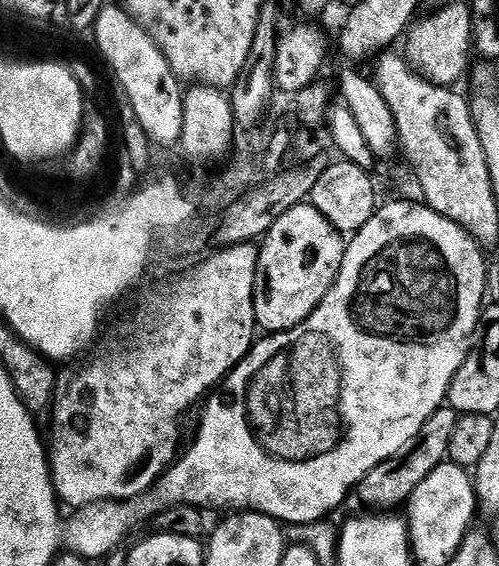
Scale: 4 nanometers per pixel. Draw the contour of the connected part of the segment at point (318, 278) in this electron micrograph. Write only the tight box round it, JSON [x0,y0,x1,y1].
[253,204,346,333]

